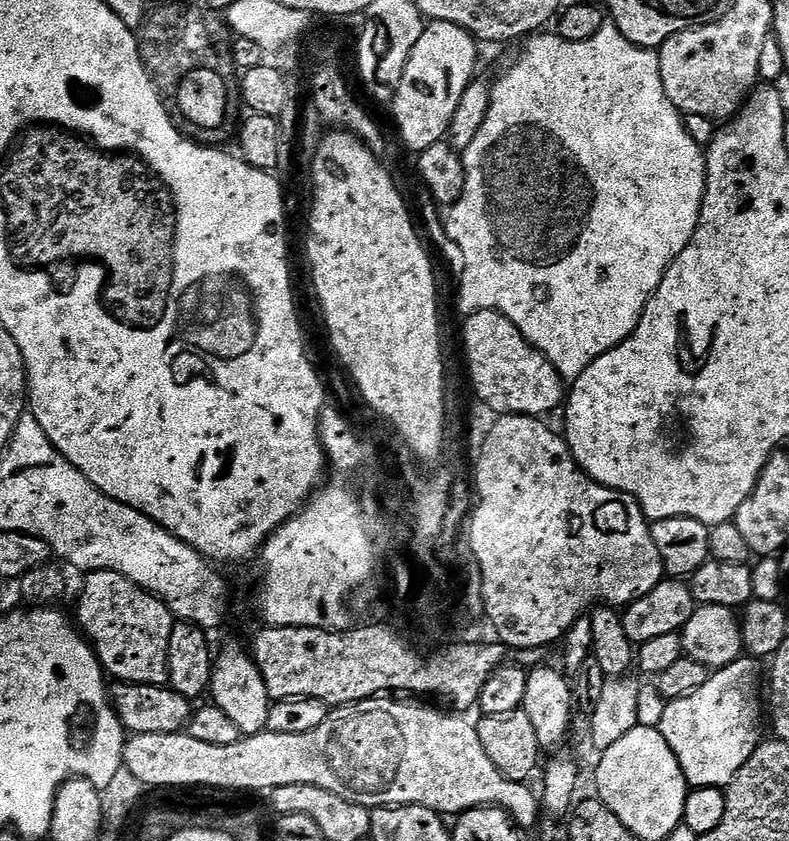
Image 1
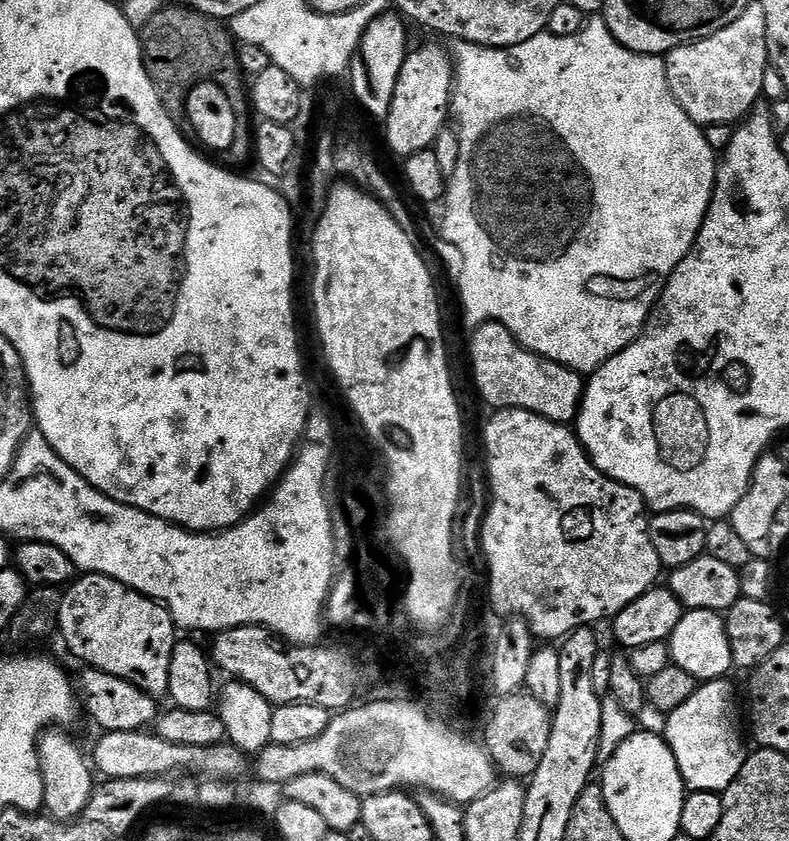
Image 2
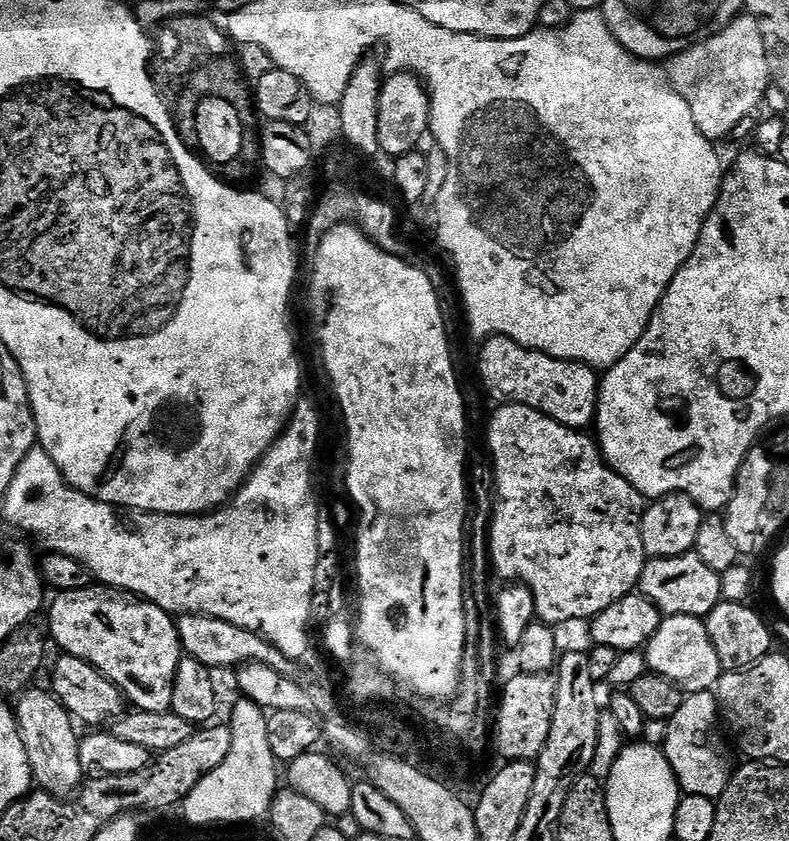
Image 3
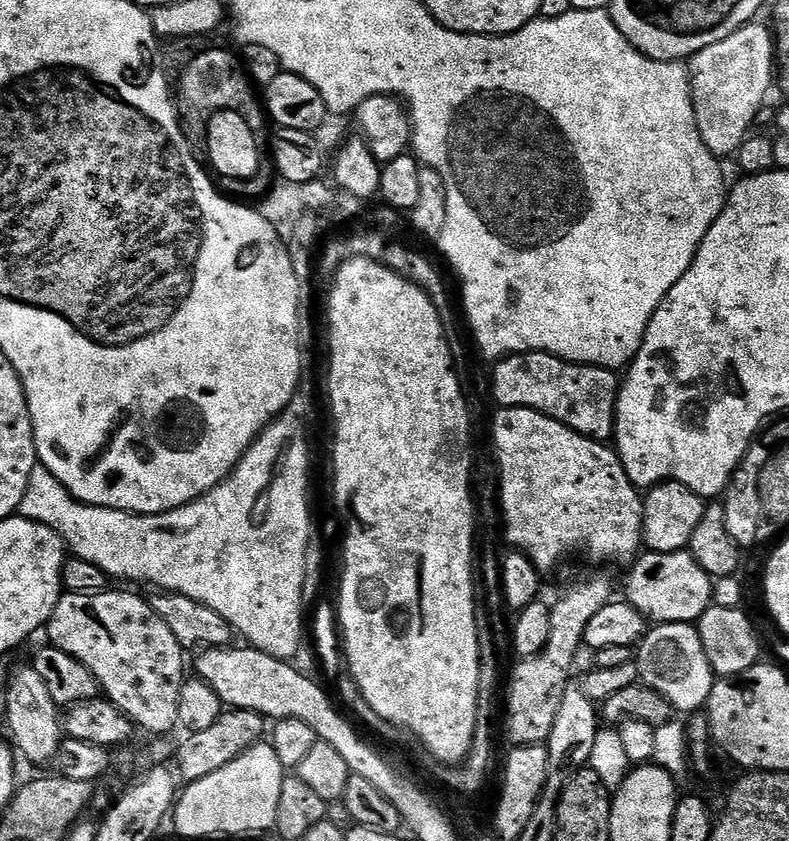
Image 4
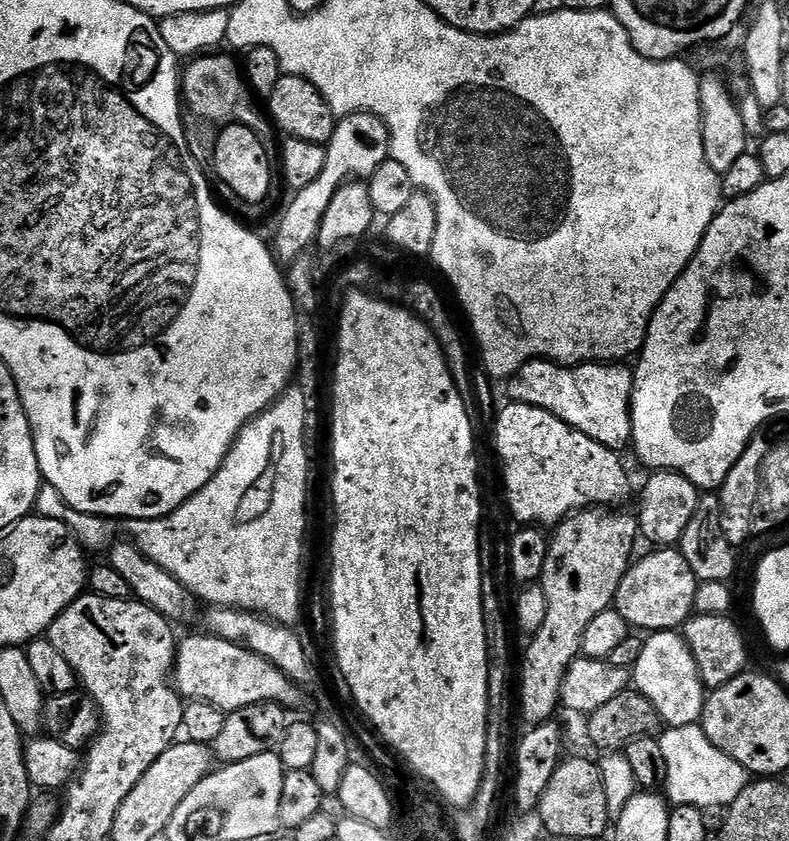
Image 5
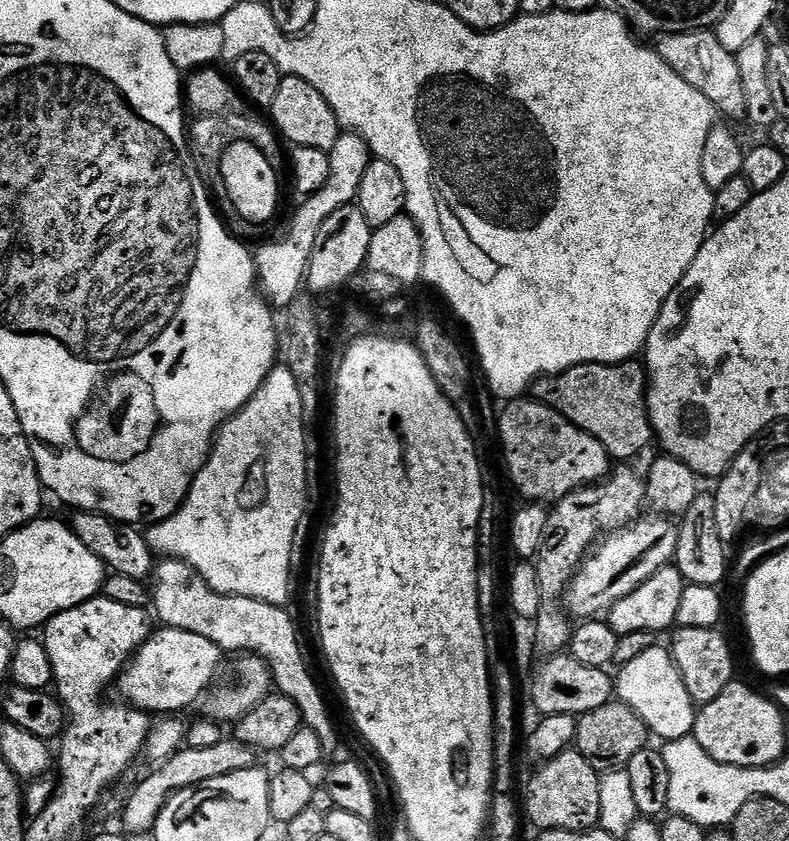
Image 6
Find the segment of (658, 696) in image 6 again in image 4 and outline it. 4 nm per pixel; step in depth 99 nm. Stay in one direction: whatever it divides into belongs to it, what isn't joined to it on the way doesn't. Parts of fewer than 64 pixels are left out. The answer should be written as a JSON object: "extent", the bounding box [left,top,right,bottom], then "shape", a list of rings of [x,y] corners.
{"extent":[634,625,714,714],"shape":[[[655,625],[640,641],[634,663],[640,671],[642,683],[662,694],[677,713],[696,714],[707,705],[714,673],[706,658],[706,650],[702,650],[702,638],[693,625]]]}

